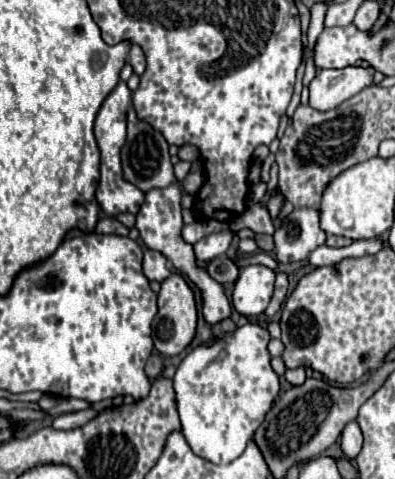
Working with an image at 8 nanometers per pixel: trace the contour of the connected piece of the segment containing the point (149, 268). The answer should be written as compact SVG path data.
M147 248L143 254L143 274L149 280L157 280L157 282L165 280L171 274L171 270L167 268L167 258L161 252Z

